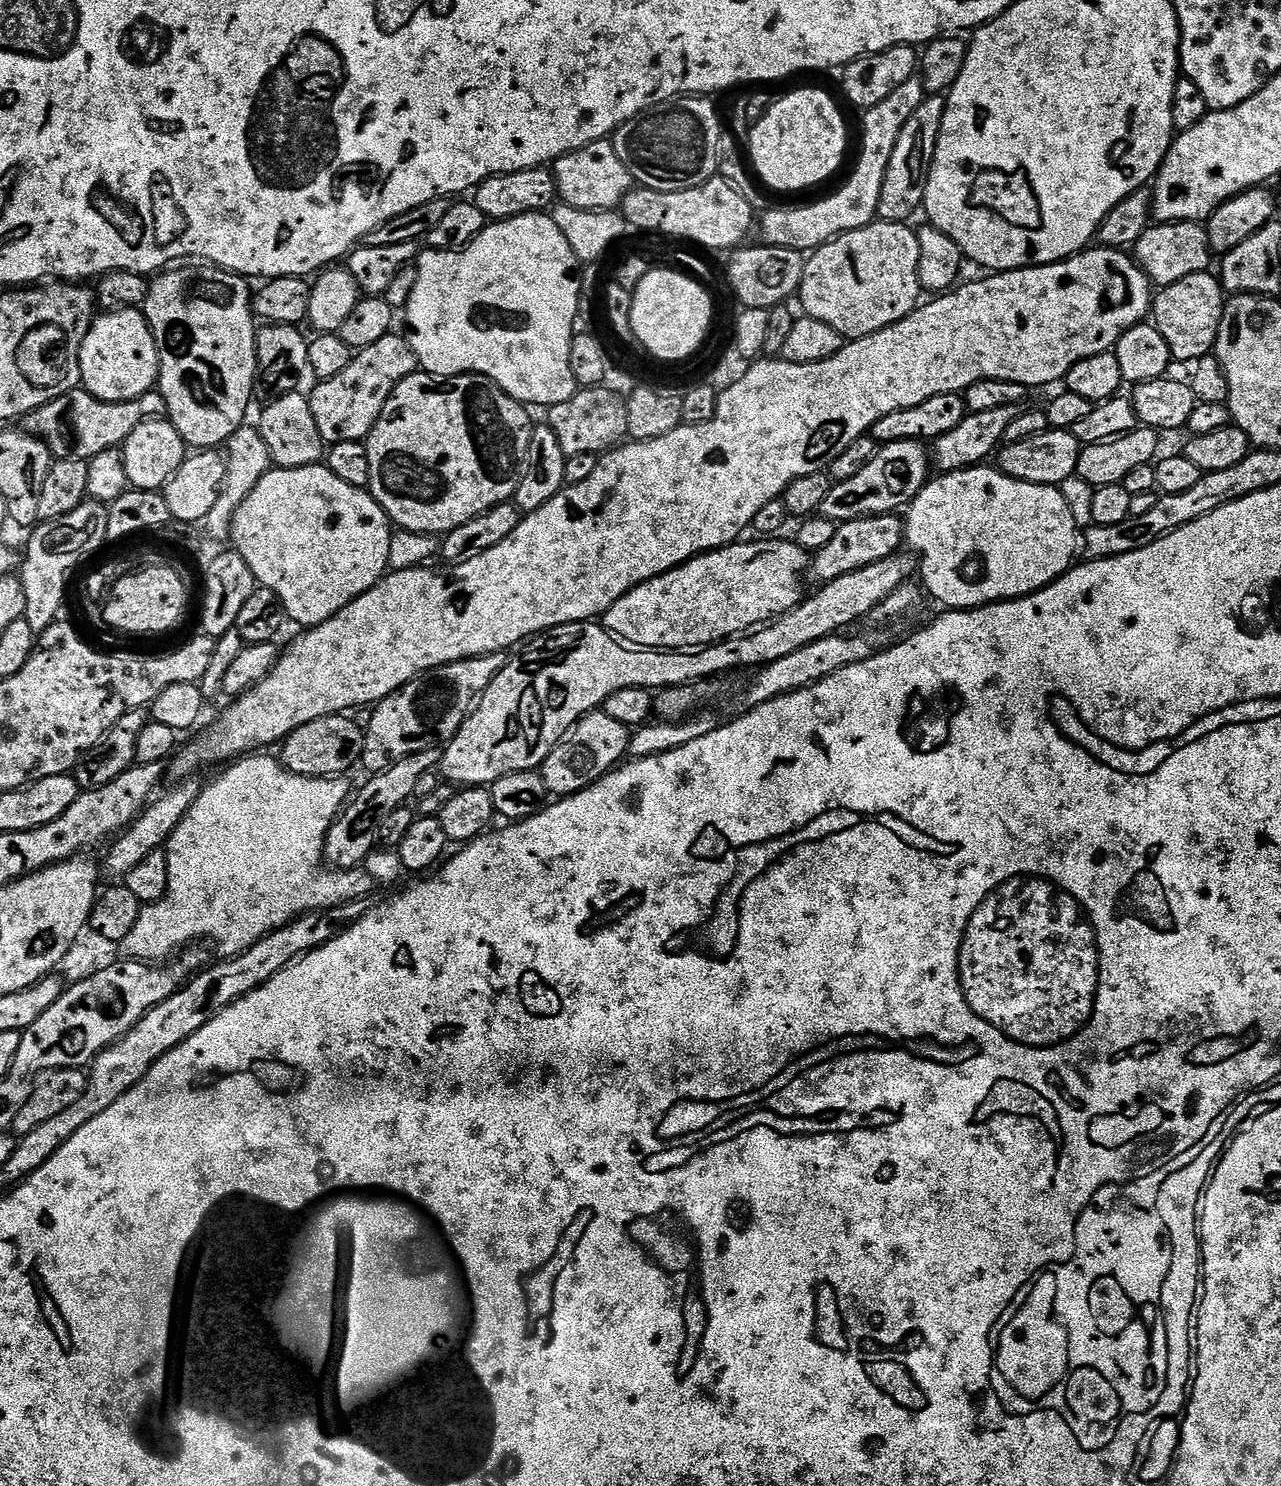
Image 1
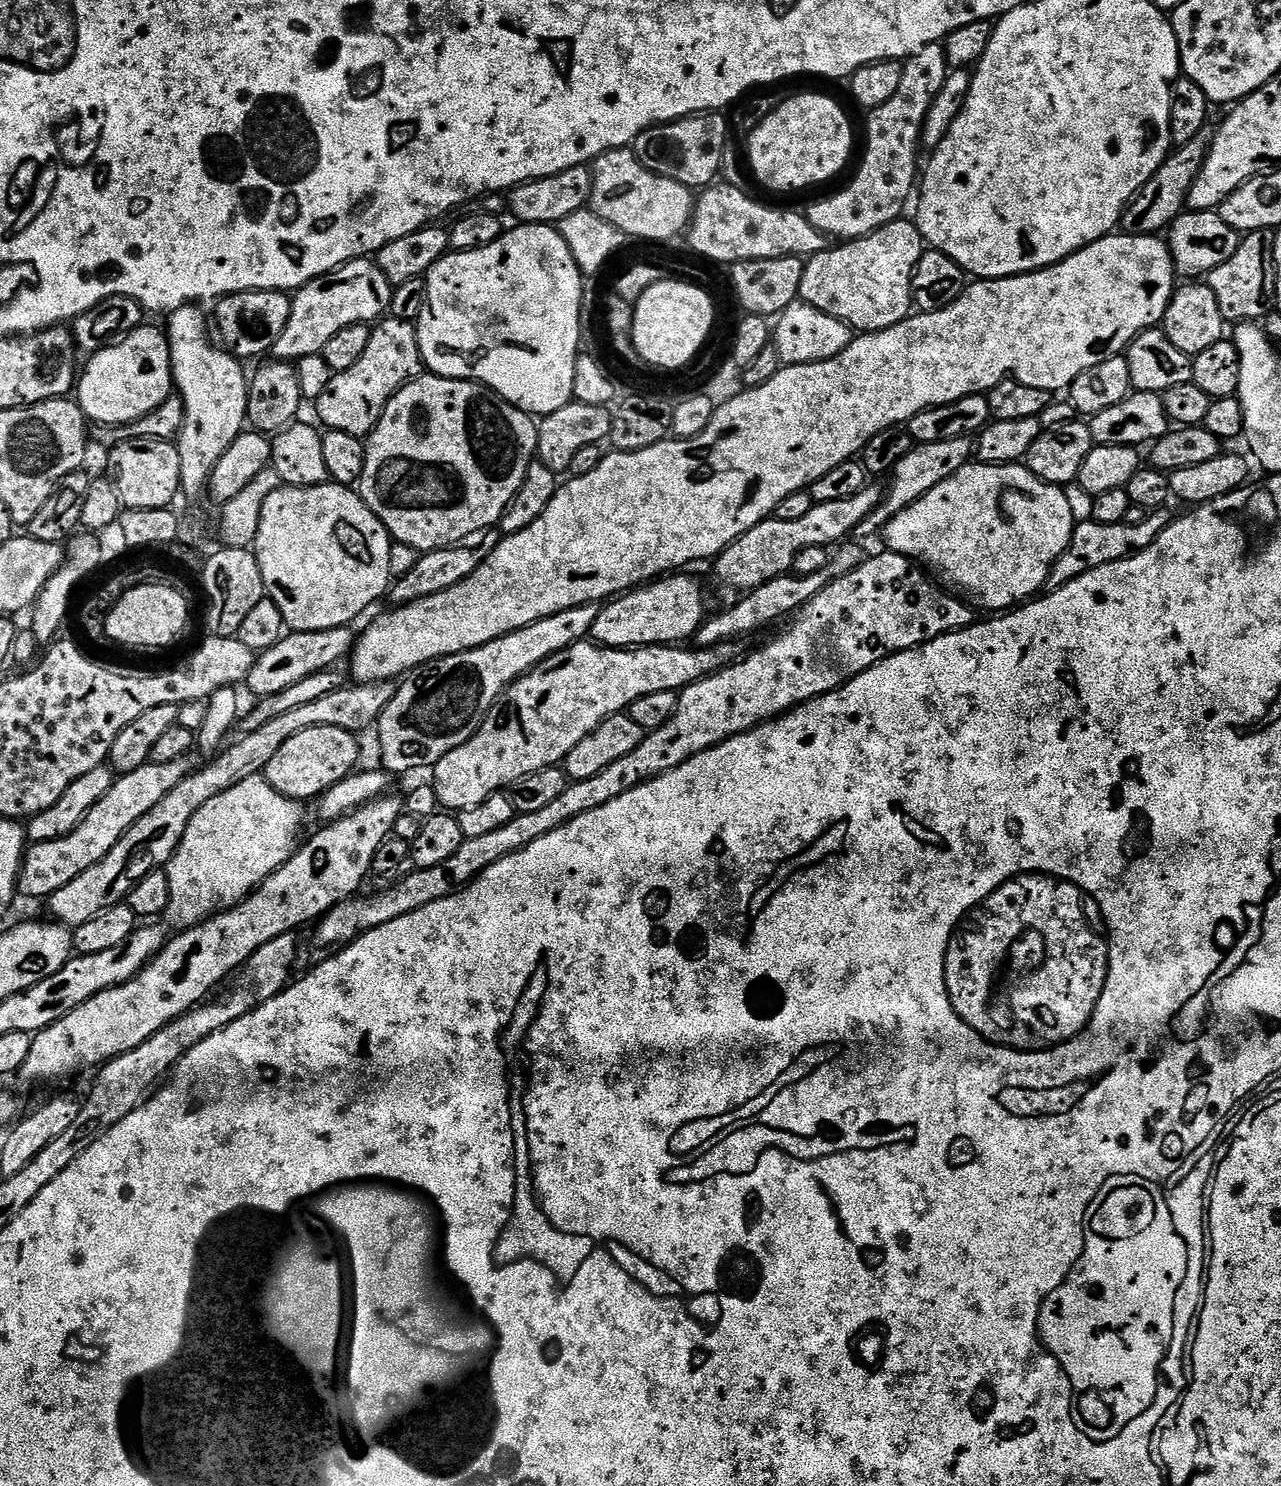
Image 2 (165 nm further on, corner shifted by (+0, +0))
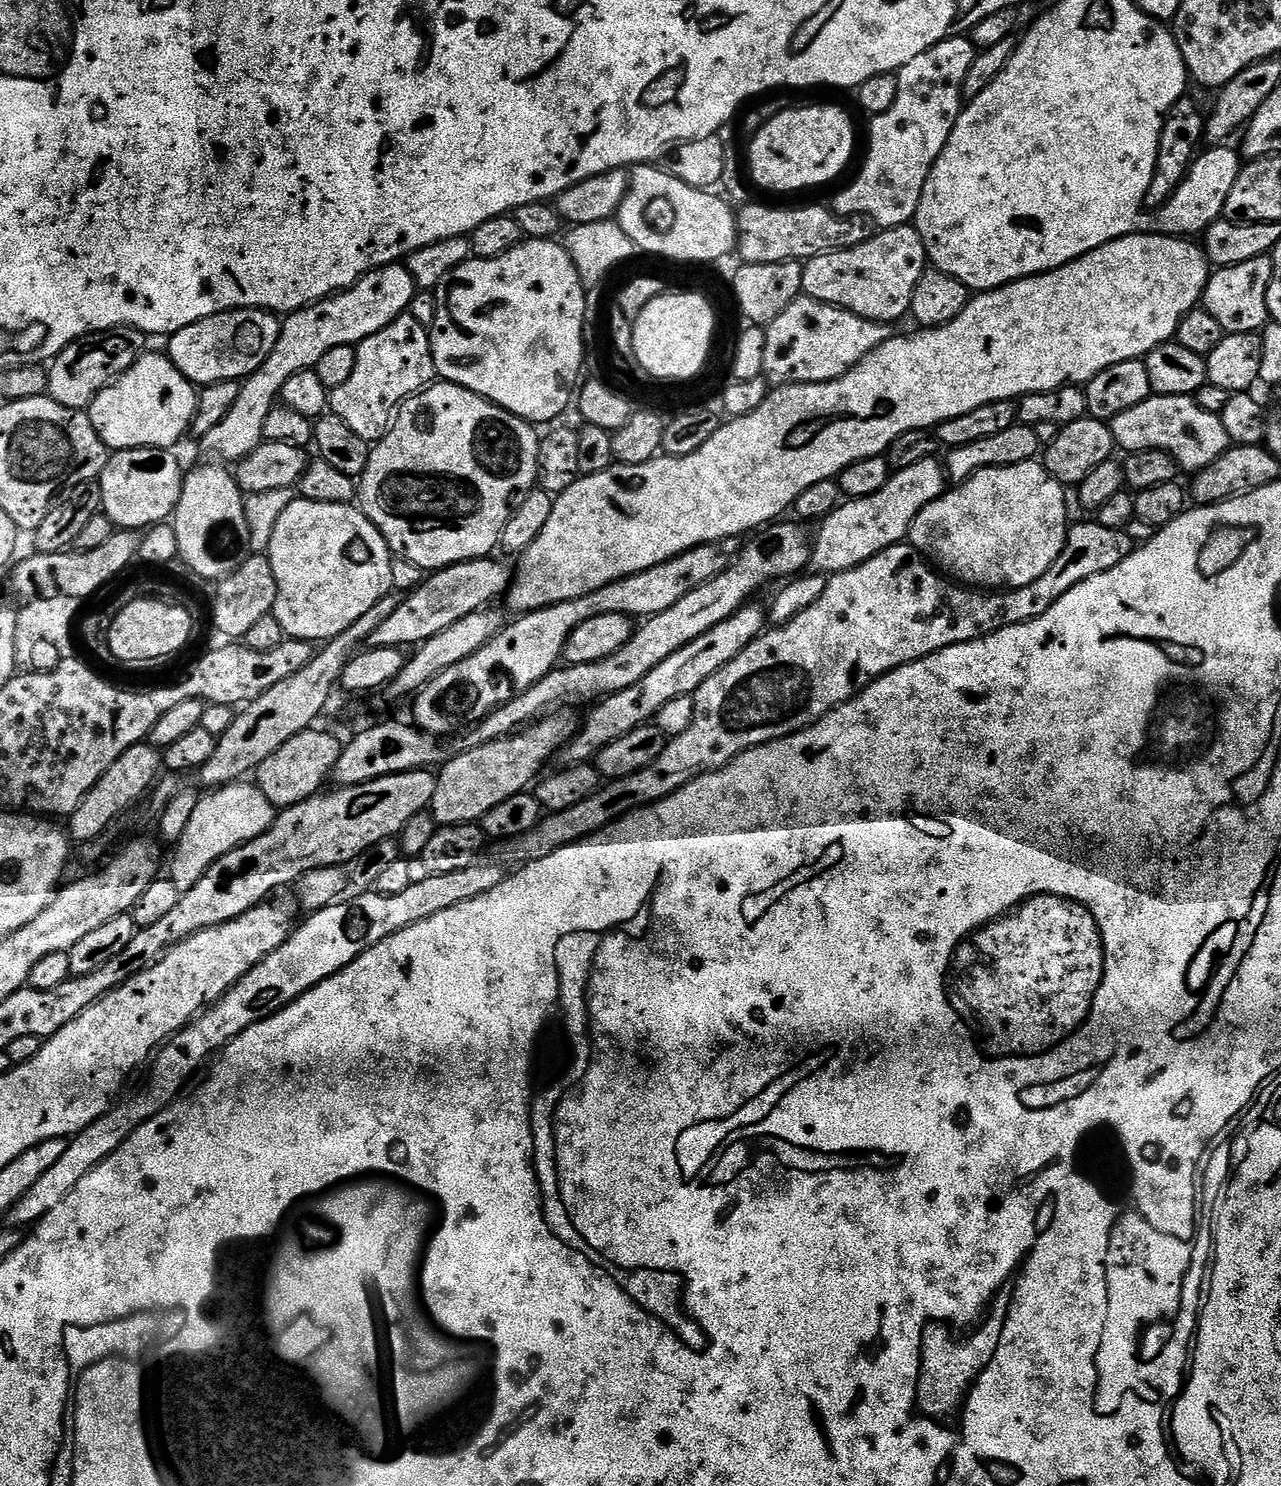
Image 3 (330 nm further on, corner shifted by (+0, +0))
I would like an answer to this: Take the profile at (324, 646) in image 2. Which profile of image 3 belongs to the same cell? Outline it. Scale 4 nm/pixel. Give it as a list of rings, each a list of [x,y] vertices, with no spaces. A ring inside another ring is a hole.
[[[496,558],[468,560],[464,564],[455,564],[435,574],[429,575],[418,588],[412,589],[401,599],[398,610],[370,634],[367,643],[374,648],[407,649],[407,644],[419,646],[425,644],[434,634],[442,634],[450,626],[454,626],[466,614],[487,609],[491,600],[496,600],[507,593],[512,583],[513,573]]]

